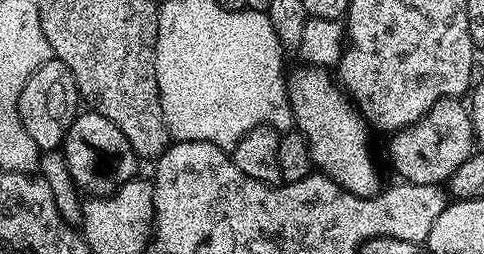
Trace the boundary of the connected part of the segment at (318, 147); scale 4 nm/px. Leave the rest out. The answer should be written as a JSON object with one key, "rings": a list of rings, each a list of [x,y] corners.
{"rings":[[[326,72],[294,74],[288,78],[290,107],[294,112],[294,126],[308,140],[315,167],[326,177],[340,184],[348,192],[361,198],[372,198],[378,193],[378,166],[370,151],[368,123],[358,113],[357,106],[346,96],[346,91]]]}

